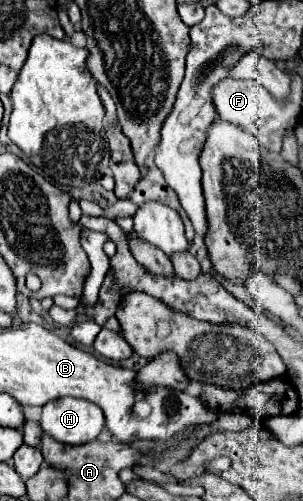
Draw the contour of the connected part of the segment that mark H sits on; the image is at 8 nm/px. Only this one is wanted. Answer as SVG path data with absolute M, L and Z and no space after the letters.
M58 398L42 408L40 426L48 436L64 444L86 444L102 432L104 414L100 406L88 400Z

